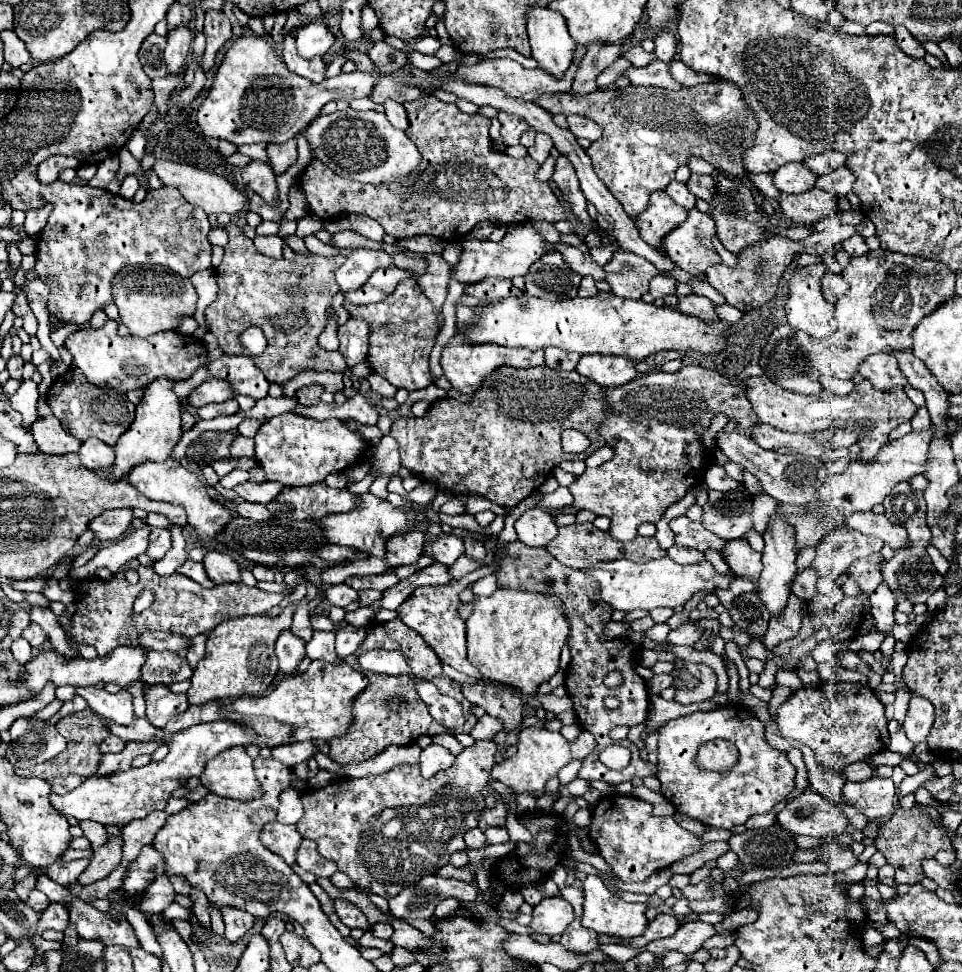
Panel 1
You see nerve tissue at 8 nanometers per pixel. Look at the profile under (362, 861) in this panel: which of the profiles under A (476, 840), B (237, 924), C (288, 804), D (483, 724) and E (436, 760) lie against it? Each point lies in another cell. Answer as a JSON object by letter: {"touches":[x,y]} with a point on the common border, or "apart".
{"A":{"touches":[465,833]},"B":"apart","C":{"touches":[303,807]},"D":{"touches":[484,739]},"E":{"touches":[436,772]}}

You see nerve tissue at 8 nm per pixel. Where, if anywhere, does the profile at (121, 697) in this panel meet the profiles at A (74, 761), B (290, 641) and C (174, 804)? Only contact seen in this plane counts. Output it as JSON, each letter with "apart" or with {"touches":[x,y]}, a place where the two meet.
{"A":{"touches":[96,712]},"B":"apart","C":"apart"}

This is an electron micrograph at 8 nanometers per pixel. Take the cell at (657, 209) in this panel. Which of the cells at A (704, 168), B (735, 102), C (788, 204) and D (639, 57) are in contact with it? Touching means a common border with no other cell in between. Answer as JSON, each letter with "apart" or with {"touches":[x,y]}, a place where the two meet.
{"A":"apart","B":{"touches":[648,200]},"C":"apart","D":"apart"}

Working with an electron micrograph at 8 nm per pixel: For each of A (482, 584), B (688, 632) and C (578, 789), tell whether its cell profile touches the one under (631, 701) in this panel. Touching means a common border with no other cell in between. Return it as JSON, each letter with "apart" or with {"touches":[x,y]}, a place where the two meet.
{"A":{"touches":[497,580]},"B":"apart","C":{"touches":[583,779]}}

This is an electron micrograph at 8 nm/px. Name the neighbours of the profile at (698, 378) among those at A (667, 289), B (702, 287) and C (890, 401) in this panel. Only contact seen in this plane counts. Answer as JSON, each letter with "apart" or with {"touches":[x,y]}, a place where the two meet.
{"A":"apart","B":"apart","C":{"touches":[751,405]}}

